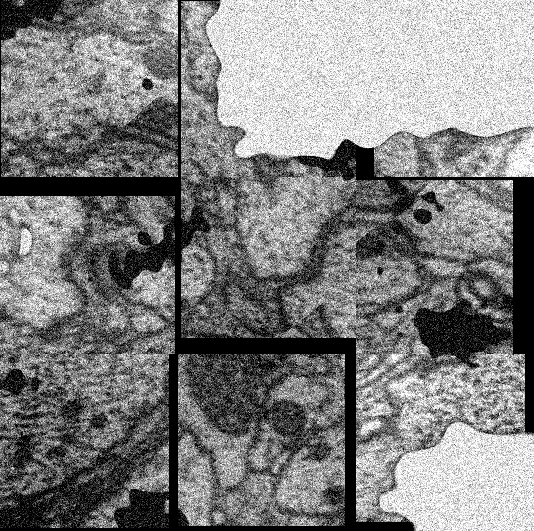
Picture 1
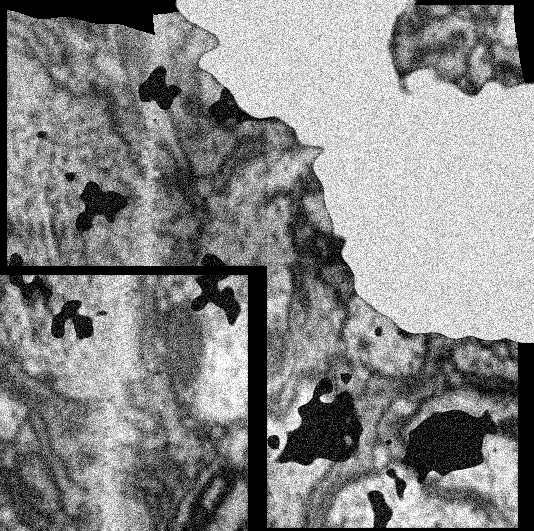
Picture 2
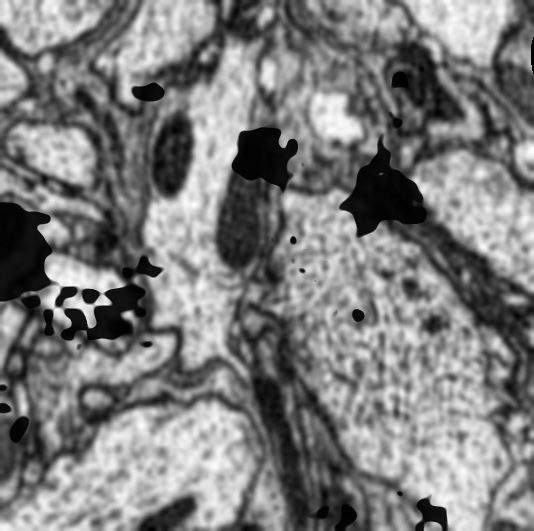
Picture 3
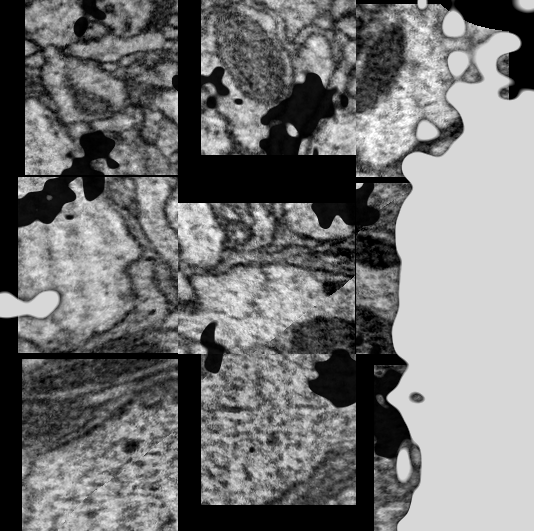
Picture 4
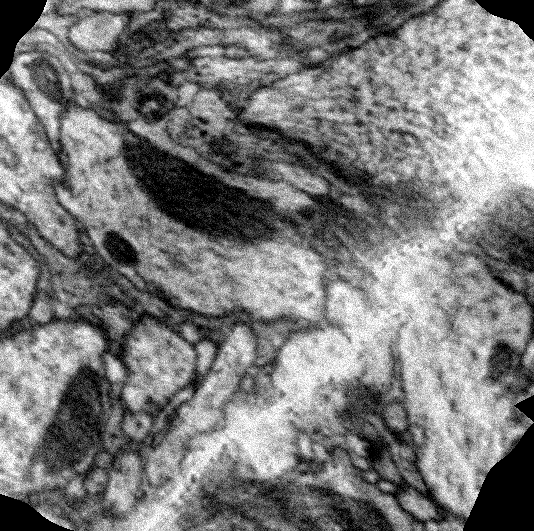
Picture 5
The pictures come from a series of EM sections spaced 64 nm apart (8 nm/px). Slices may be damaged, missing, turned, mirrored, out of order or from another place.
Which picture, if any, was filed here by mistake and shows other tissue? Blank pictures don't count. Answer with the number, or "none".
none

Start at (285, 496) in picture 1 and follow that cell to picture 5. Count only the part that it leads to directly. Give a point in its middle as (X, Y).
(158, 361)

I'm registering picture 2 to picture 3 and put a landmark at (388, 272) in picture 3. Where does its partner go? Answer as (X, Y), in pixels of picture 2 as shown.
(20, 305)

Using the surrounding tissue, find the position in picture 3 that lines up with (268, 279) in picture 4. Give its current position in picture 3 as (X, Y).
(160, 245)

